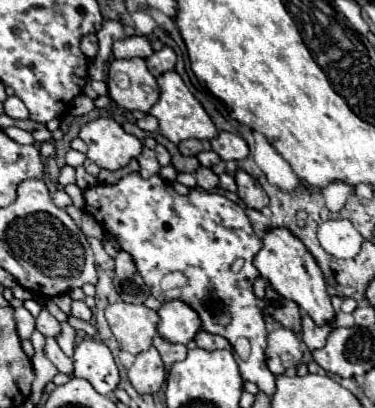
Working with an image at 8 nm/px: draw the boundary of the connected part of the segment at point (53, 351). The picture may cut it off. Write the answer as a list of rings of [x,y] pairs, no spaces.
[[[46,338],[44,356],[46,356],[62,374],[72,374],[72,360],[60,350],[60,346],[58,346],[58,342],[56,342],[54,338]]]

